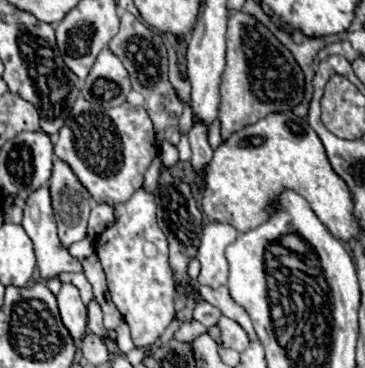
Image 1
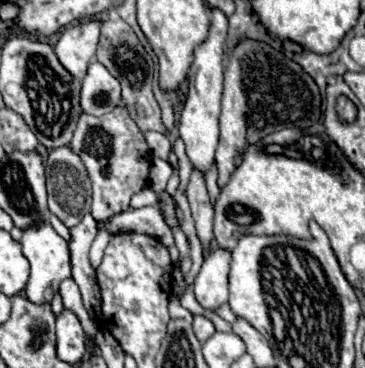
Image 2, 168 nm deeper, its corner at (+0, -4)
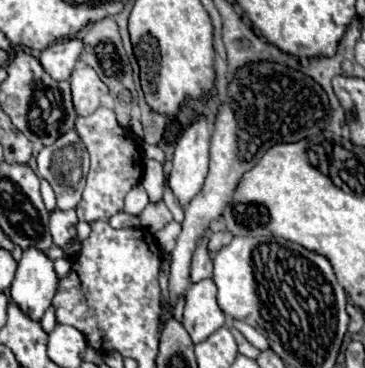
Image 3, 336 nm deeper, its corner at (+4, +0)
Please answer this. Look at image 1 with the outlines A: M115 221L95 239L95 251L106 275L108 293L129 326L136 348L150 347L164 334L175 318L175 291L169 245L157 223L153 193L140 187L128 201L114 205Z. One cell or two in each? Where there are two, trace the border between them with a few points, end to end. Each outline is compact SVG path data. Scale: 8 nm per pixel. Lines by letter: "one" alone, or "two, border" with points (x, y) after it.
A: one

